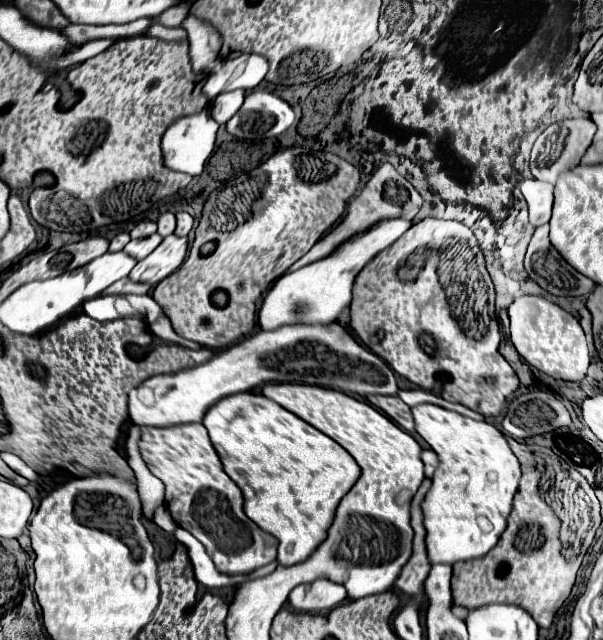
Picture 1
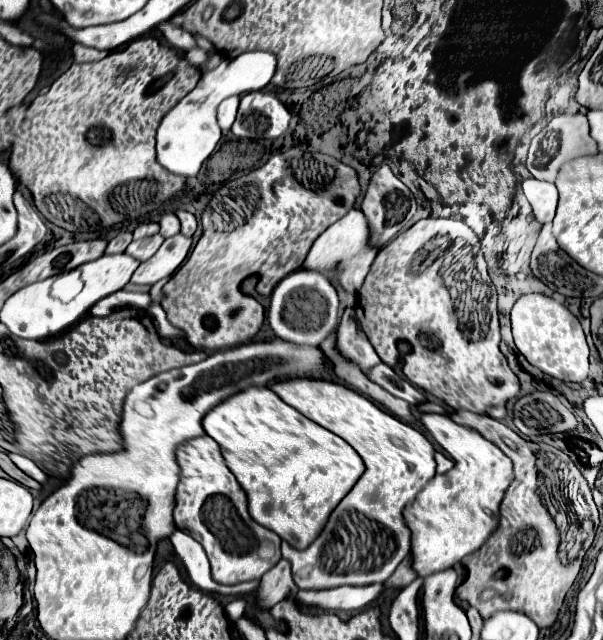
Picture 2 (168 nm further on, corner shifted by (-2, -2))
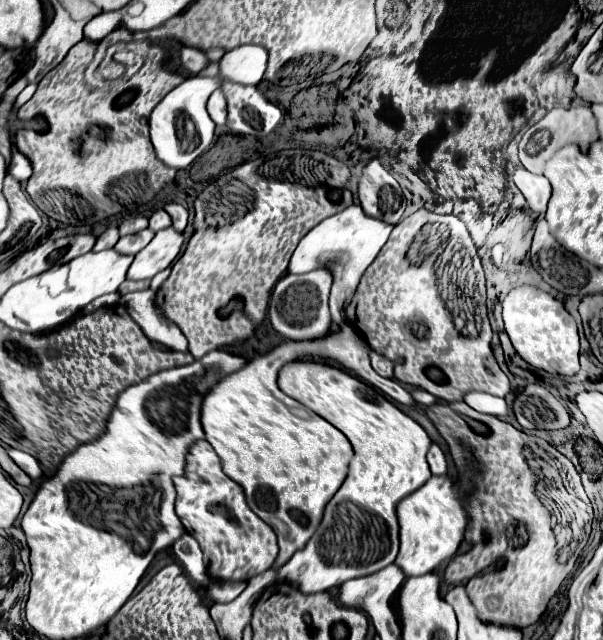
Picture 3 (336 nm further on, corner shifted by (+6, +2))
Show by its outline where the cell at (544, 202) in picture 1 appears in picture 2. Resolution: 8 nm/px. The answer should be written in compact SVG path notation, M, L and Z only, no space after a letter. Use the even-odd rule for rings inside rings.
M526 178L522 180L522 190L534 210L534 216L540 224L552 222L556 213L556 202L558 202L558 192L556 192L555 181L536 180L536 178Z

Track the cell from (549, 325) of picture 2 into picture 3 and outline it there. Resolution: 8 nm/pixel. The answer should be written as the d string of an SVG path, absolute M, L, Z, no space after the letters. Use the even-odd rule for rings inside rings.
M534 286L514 288L502 302L506 334L512 340L516 352L534 368L546 370L550 374L574 376L580 370L578 364L578 330L574 318L566 312L564 304L552 298L548 292Z

